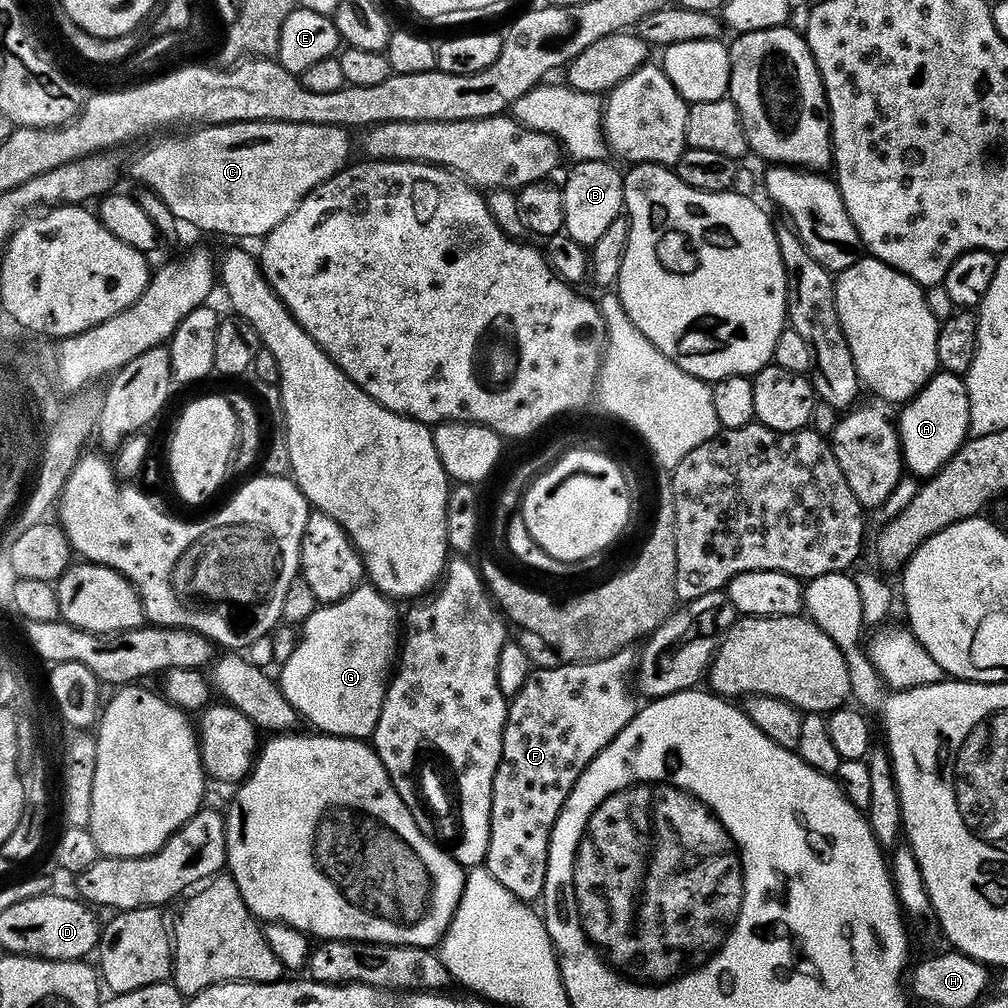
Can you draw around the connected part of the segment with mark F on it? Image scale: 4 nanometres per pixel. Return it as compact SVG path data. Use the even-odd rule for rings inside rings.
M629 646L610 658L588 660L584 664L562 662L553 668L533 668L526 682L522 682L522 690L508 700L508 717L502 730L502 754L492 783L490 842L483 867L495 880L502 882L514 898L536 902L543 897L552 827L570 790L574 790L588 763L631 722L638 711L637 697L630 687L637 663L637 649Z

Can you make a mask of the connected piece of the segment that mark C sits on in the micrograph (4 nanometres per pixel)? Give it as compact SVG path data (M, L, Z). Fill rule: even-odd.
M237 120L234 124L214 124L211 126L197 127L197 132L192 132L189 136L176 136L173 140L160 140L153 148L148 148L132 164L132 176L136 180L144 183L143 187L149 192L158 194L166 206L176 215L177 221L193 224L196 228L201 228L204 232L217 232L220 236L257 236L263 238L267 236L282 218L286 218L302 202L306 193L312 192L322 182L326 182L335 172L345 167L349 159L348 151L352 144L348 141L349 129L338 126L326 126L325 124L295 124L294 122L282 122L281 120Z

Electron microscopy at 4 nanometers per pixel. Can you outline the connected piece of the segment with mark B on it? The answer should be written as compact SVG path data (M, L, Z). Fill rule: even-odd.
M582 160L573 163L568 181L563 181L564 231L574 242L591 246L598 237L624 212L624 178L621 169L603 160Z

